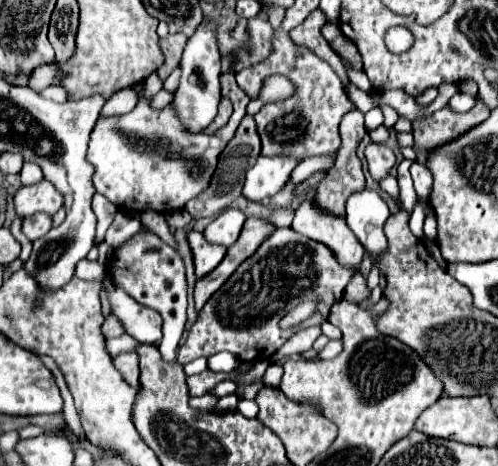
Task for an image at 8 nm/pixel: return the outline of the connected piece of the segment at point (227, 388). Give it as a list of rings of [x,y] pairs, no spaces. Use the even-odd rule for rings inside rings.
[[[222,381],[222,383],[218,383],[218,385],[214,387],[214,391],[210,391],[210,393],[214,393],[216,397],[224,397],[224,395],[236,393],[236,389],[238,389],[238,385],[236,385],[234,381]]]

